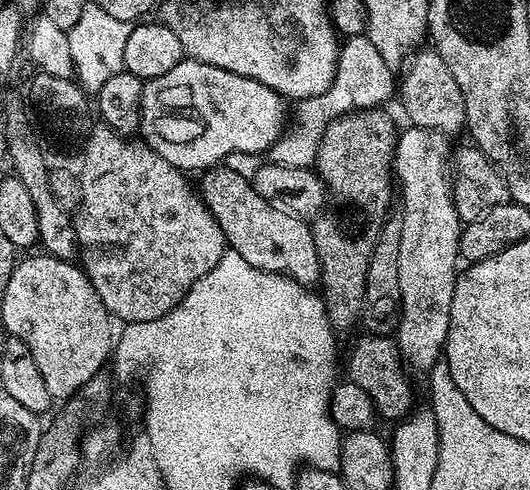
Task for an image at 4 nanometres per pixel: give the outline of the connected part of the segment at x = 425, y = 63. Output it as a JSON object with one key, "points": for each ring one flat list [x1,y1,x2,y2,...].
{"points":[[417,50,407,64,408,72,398,87,398,99,404,102,404,111,408,114,407,122,414,127,425,127,431,131,451,133,465,126,464,114,466,105,462,101,462,89,458,89,458,81,454,81,454,73,442,61,435,50]]}

